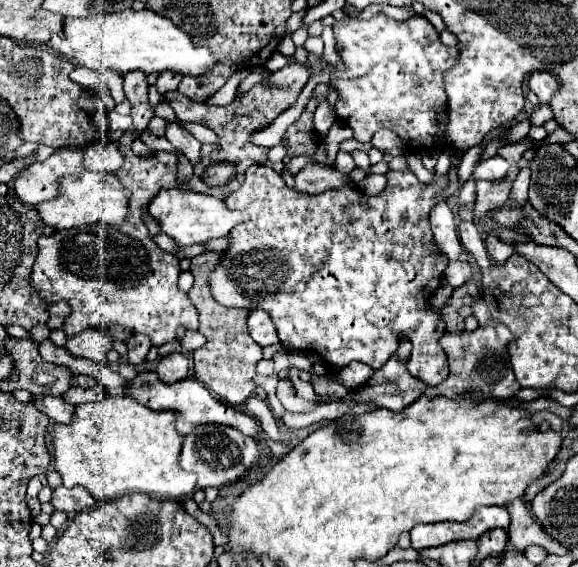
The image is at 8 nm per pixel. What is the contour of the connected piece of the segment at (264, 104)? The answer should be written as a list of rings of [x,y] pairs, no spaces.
[[[294,62],[294,64],[284,66],[282,70],[272,74],[272,84],[276,84],[276,88],[264,88],[264,84],[256,84],[244,96],[236,96],[236,100],[232,104],[228,104],[228,106],[198,104],[198,102],[192,102],[190,98],[186,98],[184,94],[180,94],[178,90],[168,92],[168,96],[164,96],[164,98],[170,102],[170,106],[174,108],[180,122],[198,122],[198,124],[204,124],[204,126],[208,126],[210,130],[216,132],[216,136],[220,138],[218,140],[220,152],[210,156],[208,162],[218,162],[218,160],[234,162],[236,168],[238,168],[238,180],[232,180],[226,186],[234,184],[238,188],[244,182],[244,172],[246,172],[248,166],[264,164],[268,160],[268,148],[254,146],[252,144],[252,134],[266,128],[266,126],[270,126],[278,114],[282,114],[286,108],[290,108],[296,102],[296,98],[300,96],[304,84],[308,82],[310,74],[312,74],[310,66],[300,66],[300,64]]]

